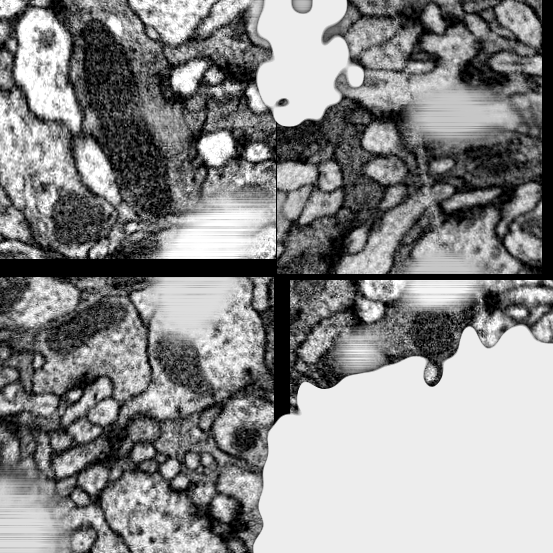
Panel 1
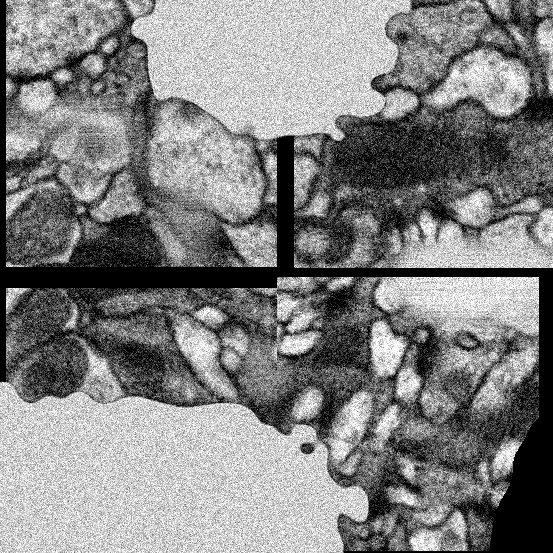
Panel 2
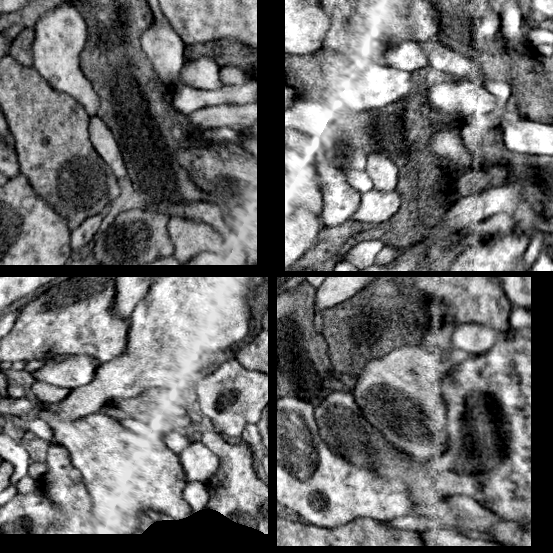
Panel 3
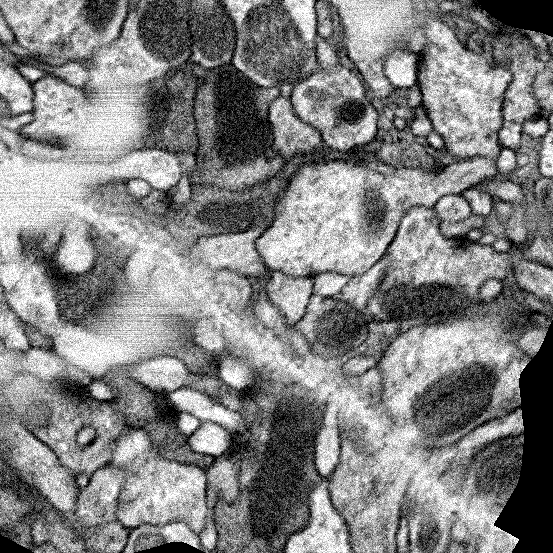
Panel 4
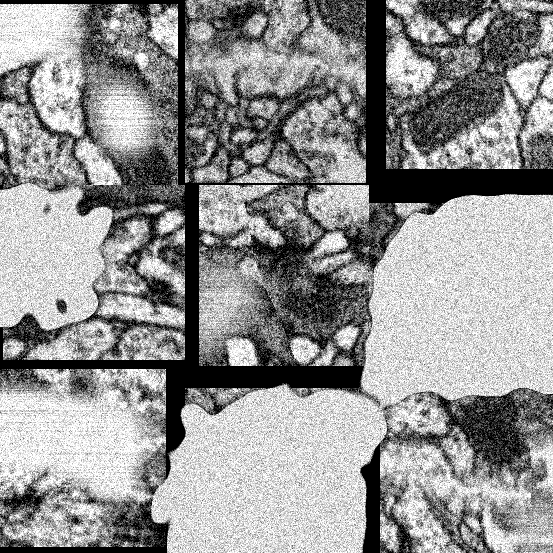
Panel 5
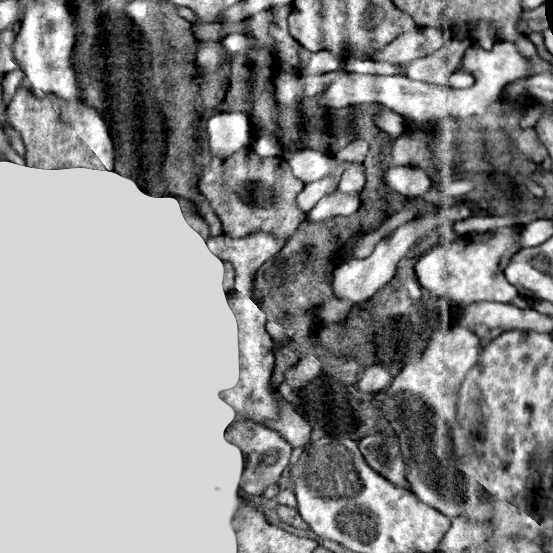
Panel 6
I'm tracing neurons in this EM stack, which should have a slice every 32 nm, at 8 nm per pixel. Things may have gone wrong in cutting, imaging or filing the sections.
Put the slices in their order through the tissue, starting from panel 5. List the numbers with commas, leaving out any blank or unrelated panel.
5, 6, 1, 4, 2, 3

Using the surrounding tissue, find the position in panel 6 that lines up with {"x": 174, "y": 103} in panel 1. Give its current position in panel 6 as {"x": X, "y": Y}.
{"x": 194, "y": 77}

